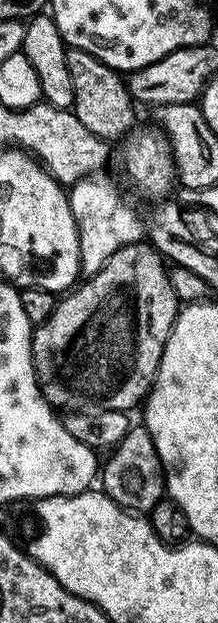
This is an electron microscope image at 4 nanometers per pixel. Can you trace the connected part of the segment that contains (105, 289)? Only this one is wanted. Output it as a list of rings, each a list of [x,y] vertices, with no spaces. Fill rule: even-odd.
[[[147,241],[129,242],[114,256],[110,256],[108,263],[90,279],[81,281],[71,292],[65,293],[57,301],[56,310],[47,318],[45,322],[39,323],[32,332],[32,359],[36,372],[76,372],[80,378],[80,399],[92,398],[100,400],[100,410],[122,410],[132,412],[132,409],[139,407],[148,397],[148,391],[152,389],[156,373],[160,367],[160,357],[164,351],[164,345],[168,342],[168,337],[172,331],[172,325],[176,322],[178,313],[178,299],[176,289],[172,287],[169,267],[166,260]]]

